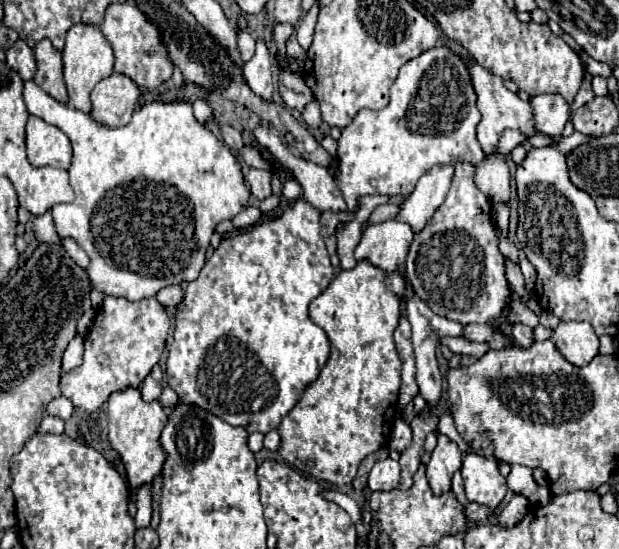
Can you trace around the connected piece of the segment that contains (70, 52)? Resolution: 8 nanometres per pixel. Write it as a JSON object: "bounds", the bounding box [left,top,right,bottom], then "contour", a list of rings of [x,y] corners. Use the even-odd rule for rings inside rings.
{"bounds":[62,24,114,112],"contour":[[[76,24],[68,30],[62,58],[64,58],[64,80],[66,80],[66,88],[68,88],[68,96],[70,96],[70,106],[78,108],[82,112],[90,112],[92,110],[92,102],[90,102],[92,88],[102,78],[108,78],[114,72],[114,68],[112,68],[114,54],[112,54],[108,40],[104,40],[98,26]]]}

